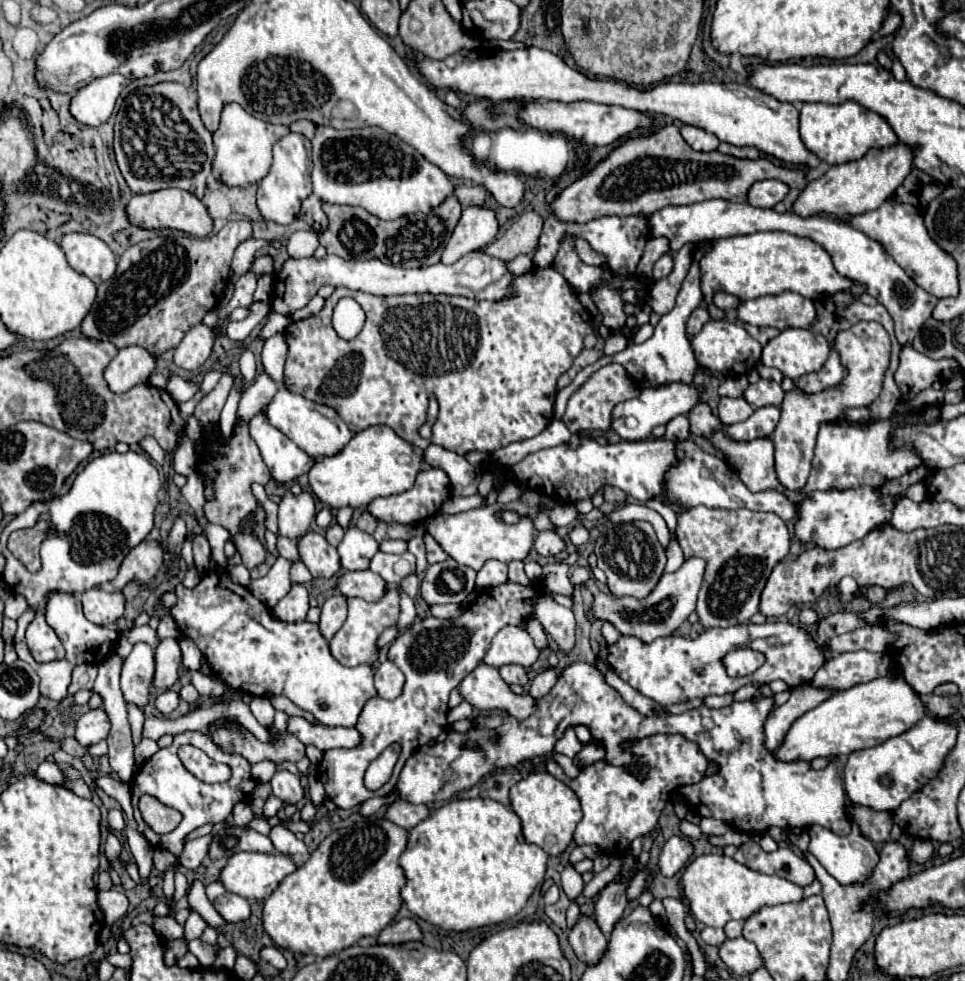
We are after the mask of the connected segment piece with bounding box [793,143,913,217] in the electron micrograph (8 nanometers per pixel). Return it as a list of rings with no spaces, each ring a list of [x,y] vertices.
[[[895,143],[883,149],[869,149],[861,159],[833,165],[825,175],[811,181],[793,203],[793,211],[803,217],[819,213],[843,217],[873,211],[889,197],[893,197],[895,189],[903,183],[903,179],[911,173],[911,169],[913,169],[913,149],[909,145]]]

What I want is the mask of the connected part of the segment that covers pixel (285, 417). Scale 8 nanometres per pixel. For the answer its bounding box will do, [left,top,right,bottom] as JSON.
[263,387,353,459]

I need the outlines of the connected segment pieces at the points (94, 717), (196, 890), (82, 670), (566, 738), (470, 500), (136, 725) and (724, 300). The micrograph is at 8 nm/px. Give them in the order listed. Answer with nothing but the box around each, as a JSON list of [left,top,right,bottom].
[[75,707,109,747],[187,879,225,927],[69,663,91,693],[555,727,583,757],[439,495,483,513],[127,705,145,745],[715,293,741,311]]

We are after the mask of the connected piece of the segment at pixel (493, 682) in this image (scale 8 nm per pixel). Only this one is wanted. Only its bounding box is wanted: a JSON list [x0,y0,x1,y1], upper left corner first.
[459,663,537,721]

